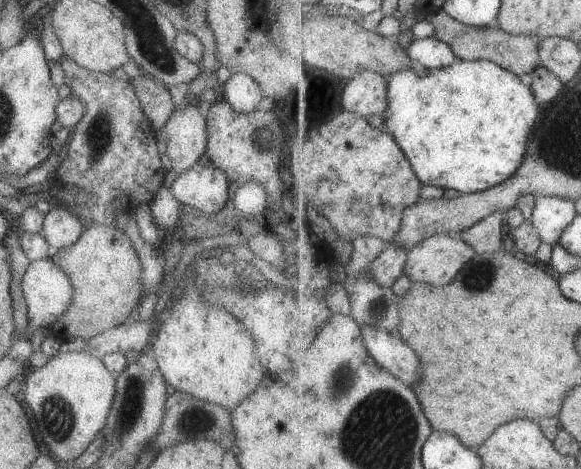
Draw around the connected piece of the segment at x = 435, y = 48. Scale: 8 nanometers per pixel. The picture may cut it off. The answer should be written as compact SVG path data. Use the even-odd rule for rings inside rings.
M435 36L413 40L406 53L425 69L443 68L458 59L448 43L436 39Z

